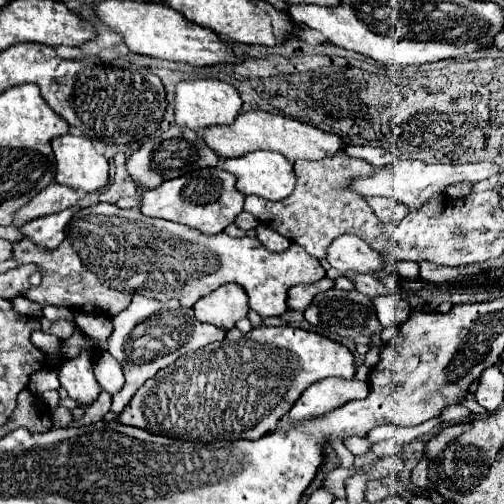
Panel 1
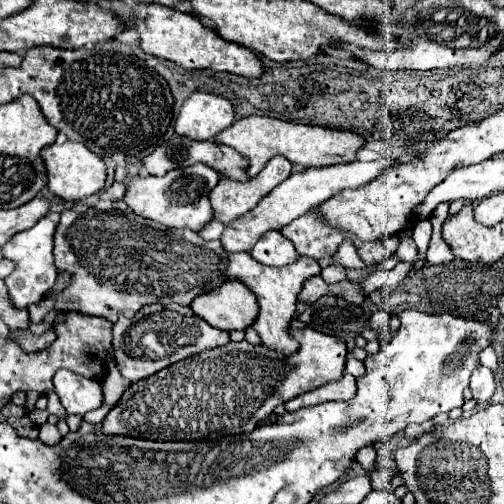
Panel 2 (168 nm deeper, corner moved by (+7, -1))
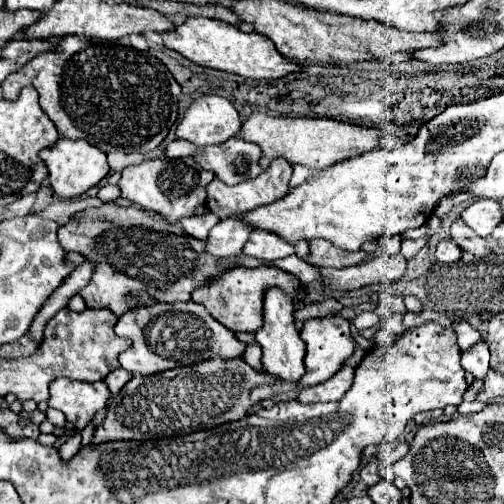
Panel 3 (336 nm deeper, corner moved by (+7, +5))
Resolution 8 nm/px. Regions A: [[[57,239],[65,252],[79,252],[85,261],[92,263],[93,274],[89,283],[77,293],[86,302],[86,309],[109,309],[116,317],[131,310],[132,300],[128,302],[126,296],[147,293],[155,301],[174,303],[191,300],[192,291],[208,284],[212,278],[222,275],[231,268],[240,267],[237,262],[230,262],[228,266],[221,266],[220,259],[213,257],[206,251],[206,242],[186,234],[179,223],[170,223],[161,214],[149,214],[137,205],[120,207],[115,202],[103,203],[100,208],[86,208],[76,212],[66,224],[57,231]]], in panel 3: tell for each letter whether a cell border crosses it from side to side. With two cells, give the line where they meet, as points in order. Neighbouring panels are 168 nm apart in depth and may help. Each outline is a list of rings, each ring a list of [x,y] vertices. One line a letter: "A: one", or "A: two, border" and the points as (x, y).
A: one

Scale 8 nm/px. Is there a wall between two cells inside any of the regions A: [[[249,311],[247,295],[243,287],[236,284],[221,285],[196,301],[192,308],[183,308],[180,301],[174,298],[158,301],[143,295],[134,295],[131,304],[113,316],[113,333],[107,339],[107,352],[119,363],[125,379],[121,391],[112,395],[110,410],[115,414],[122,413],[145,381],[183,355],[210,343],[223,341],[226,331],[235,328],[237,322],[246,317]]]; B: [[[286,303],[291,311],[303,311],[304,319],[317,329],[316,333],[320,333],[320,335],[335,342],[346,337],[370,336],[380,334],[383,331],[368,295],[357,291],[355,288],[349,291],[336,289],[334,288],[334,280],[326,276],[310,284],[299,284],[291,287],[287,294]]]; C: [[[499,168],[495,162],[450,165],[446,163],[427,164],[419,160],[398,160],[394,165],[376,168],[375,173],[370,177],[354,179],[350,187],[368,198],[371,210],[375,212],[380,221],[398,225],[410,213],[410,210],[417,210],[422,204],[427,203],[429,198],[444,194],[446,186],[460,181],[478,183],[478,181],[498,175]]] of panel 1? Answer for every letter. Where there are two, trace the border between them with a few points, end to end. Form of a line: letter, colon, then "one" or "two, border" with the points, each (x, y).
A: two, border (192, 307), (193, 315), (200, 322), (213, 324), (222, 328), (225, 332)
B: two, border (333, 288), (331, 287), (319, 292), (304, 311)
C: two, border (368, 198), (374, 195), (390, 196), (402, 201), (410, 209)

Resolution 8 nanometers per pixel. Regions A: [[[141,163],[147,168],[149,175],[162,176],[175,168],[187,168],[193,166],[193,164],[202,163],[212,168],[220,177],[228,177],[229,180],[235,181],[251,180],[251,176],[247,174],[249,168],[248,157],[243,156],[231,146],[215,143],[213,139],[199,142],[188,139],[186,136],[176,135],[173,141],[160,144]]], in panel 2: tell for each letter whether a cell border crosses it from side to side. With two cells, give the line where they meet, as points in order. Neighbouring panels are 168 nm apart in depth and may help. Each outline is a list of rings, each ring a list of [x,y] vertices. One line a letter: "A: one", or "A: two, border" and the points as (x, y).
A: one

